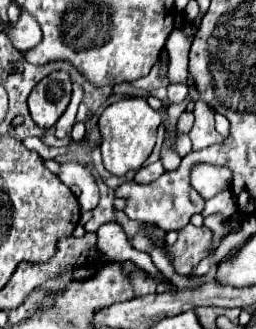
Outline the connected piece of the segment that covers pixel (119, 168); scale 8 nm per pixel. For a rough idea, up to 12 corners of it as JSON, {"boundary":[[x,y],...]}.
{"boundary":[[125,98],[99,118],[101,154],[115,176],[137,170],[161,116]]}

